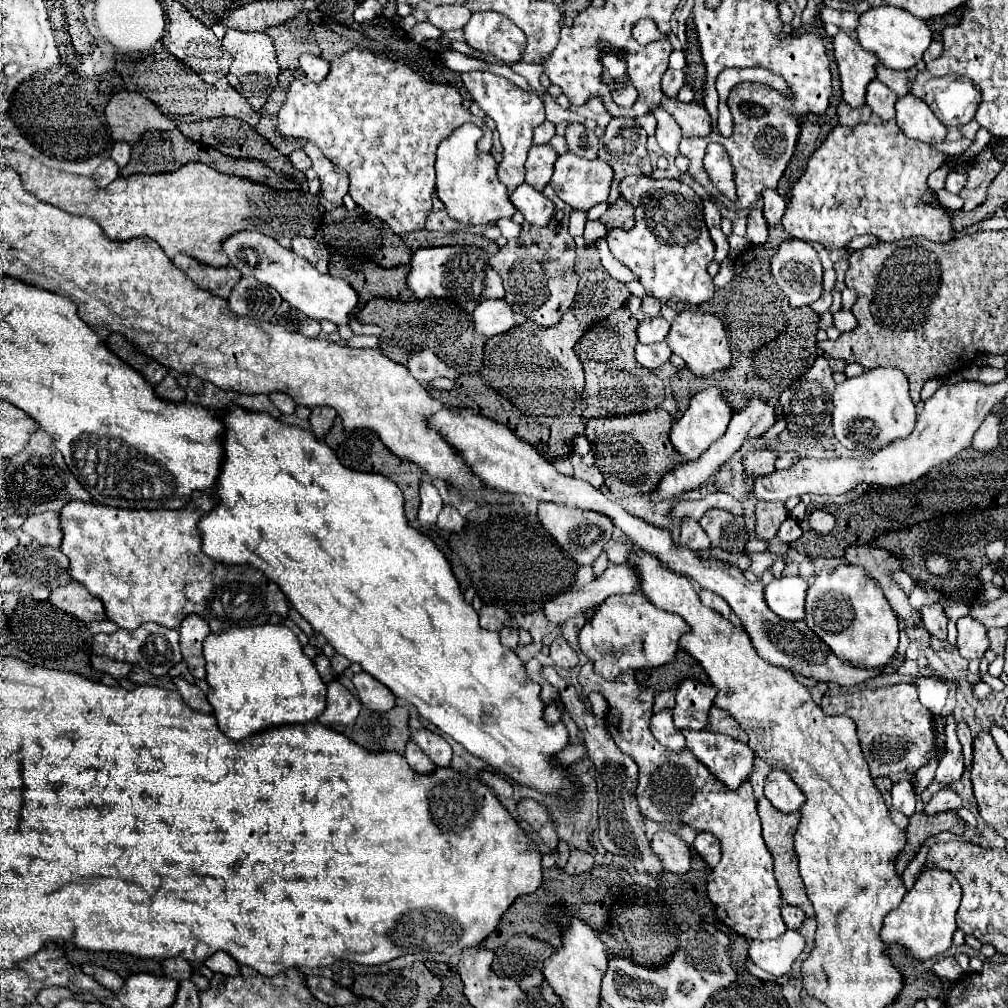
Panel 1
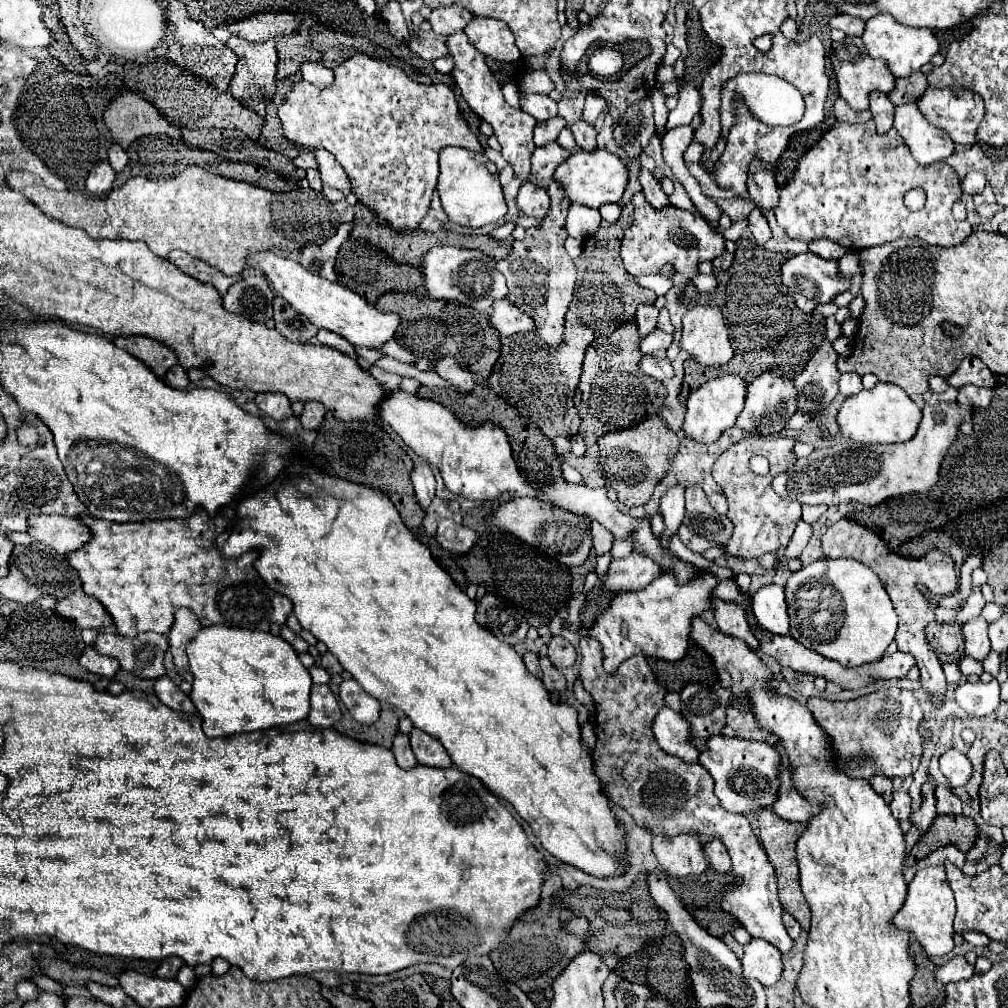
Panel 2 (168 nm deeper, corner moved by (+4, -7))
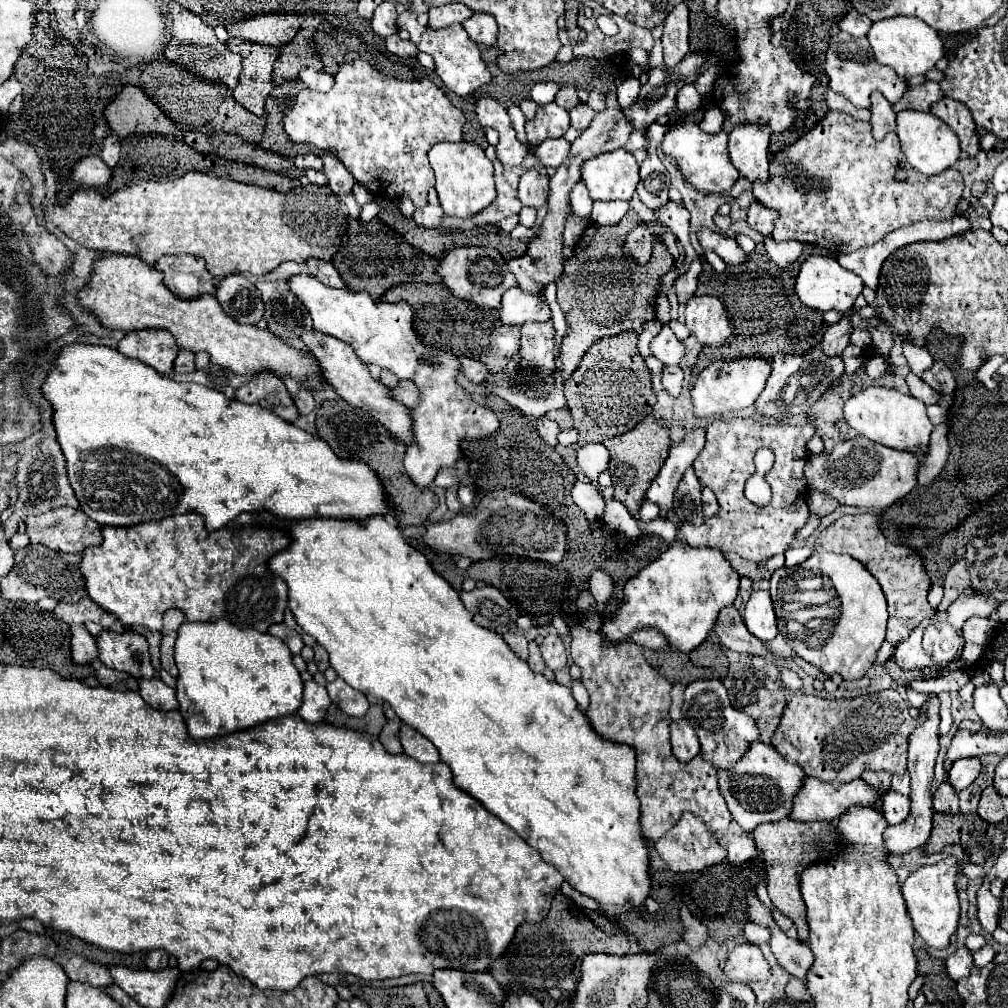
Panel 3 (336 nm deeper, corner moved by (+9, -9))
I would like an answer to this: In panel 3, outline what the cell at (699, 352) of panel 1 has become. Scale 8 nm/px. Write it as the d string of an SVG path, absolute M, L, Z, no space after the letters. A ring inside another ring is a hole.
M690 297L684 315L686 327L702 347L722 347L732 335L726 311L716 297Z

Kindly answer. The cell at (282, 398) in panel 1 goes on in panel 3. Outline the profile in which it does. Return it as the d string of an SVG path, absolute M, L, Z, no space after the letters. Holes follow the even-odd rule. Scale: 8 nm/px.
M254 375L246 385L236 391L236 399L250 405L260 405L284 421L296 421L298 409L288 395L284 383L274 375Z

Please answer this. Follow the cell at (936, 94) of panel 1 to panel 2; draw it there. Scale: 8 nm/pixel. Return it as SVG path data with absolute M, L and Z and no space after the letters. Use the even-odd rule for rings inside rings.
M929 87L925 91L925 95L917 101L921 113L927 117L929 123L941 127L941 129L947 129L947 133L951 135L951 139L957 143L957 145L963 145L963 147L971 147L977 143L977 127L985 115L985 109L983 109L983 99L973 93L973 91L967 91L967 89L957 89L957 87L947 87L947 89L933 89Z

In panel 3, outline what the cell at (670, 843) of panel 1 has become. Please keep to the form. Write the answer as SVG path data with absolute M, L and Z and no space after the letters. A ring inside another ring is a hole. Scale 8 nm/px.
M684 813L682 819L662 839L654 843L654 849L660 855L660 859L666 863L666 867L674 873L696 873L706 867L718 865L726 859L726 851L722 851L718 839L706 829L706 825L698 817L690 813Z

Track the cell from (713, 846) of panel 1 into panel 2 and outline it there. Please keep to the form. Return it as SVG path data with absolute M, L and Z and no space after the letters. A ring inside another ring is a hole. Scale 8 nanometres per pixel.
M713 839L713 841L705 843L705 853L707 853L709 863L715 871L727 873L731 869L731 857L727 853L727 847L719 839Z

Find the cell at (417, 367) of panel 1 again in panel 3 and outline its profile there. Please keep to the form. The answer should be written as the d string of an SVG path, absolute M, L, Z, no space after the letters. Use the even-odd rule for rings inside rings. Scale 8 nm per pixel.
M466 357L466 359L460 359L460 365L462 365L462 373L476 385L482 383L488 377L484 363L478 363L478 361L472 361L472 359Z

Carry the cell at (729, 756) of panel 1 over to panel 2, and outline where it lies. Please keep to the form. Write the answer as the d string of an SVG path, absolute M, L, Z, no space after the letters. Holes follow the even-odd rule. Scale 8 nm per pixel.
M715 735L707 741L707 749L701 751L699 763L715 779L715 795L719 797L723 809L747 817L749 813L769 809L775 803L779 791L781 757L773 745L767 745L763 741Z

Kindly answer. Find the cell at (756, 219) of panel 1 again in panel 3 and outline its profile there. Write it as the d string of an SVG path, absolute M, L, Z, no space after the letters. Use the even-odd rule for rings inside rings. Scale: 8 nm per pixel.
M758 201L750 205L746 221L748 221L748 225L750 225L756 233L760 233L762 237L772 237L774 211L766 211L766 207L762 207Z

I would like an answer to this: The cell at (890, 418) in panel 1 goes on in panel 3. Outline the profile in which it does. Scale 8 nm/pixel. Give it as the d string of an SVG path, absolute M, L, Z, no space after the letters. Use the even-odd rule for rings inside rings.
M870 385L862 389L860 393L852 395L846 405L844 405L844 419L846 423L862 437L898 449L898 451L920 451L922 449L922 459L926 455L924 447L928 447L930 433L932 433L932 423L926 417L926 405L912 395L902 395L896 389L886 389L878 385Z

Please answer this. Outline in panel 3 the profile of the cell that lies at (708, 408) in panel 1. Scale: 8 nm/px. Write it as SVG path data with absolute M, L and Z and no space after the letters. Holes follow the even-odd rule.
M758 357L740 361L714 361L696 379L692 387L692 405L698 419L708 419L714 415L726 415L750 407L760 395L766 379L770 375L770 363Z

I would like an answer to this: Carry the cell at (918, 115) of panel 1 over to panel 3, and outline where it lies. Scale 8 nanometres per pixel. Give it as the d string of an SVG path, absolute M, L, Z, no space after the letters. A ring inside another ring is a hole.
M902 111L902 113L898 113L896 123L898 123L896 133L900 137L902 151L904 151L906 159L908 159L908 163L914 169L918 169L920 173L924 173L924 175L938 175L940 171L952 167L956 163L956 159L960 157L958 137L954 135L954 131L944 121L940 121L932 113Z

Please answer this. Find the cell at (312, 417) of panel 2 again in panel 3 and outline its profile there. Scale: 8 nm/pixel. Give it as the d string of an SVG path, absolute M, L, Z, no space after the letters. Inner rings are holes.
M300 387L300 393L294 397L294 403L296 403L300 415L308 415L308 413L312 413L314 407L316 407L312 393L310 393L308 389L302 389L302 387Z

